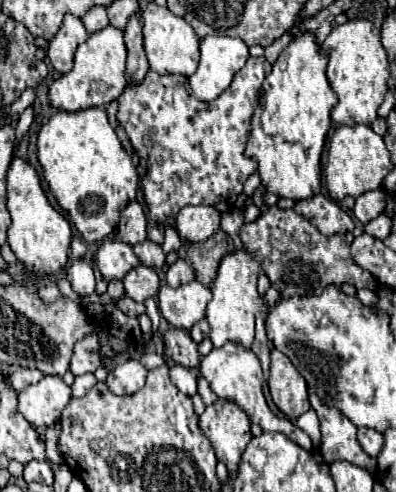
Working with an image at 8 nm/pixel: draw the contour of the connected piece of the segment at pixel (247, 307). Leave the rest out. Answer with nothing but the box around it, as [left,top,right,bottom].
[206,252,268,350]

